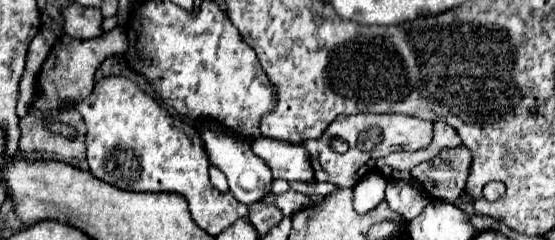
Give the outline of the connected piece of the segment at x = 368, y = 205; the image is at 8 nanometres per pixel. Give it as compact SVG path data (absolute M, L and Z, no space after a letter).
M371 172L365 176L365 180L359 180L353 186L353 208L357 208L359 214L369 214L377 204L385 198L385 186L387 180L379 172Z

